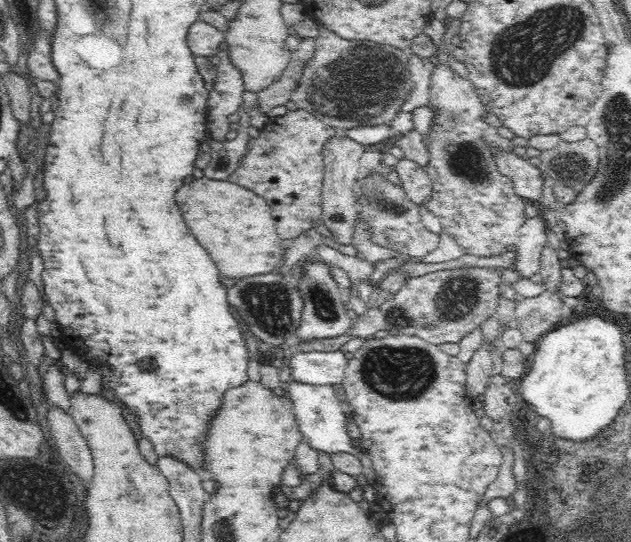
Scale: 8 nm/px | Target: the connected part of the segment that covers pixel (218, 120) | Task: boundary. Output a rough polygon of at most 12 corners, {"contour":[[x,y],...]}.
{"contour":[[225,43],[207,100],[210,139],[224,141],[243,106],[241,71]]}

